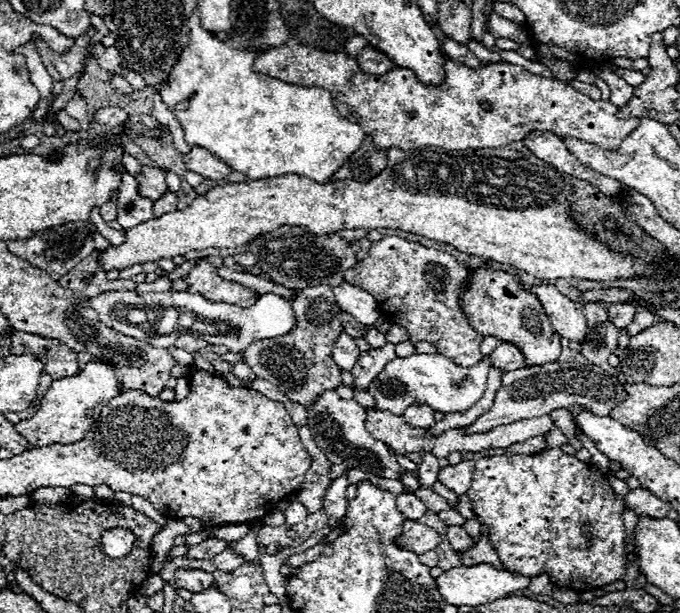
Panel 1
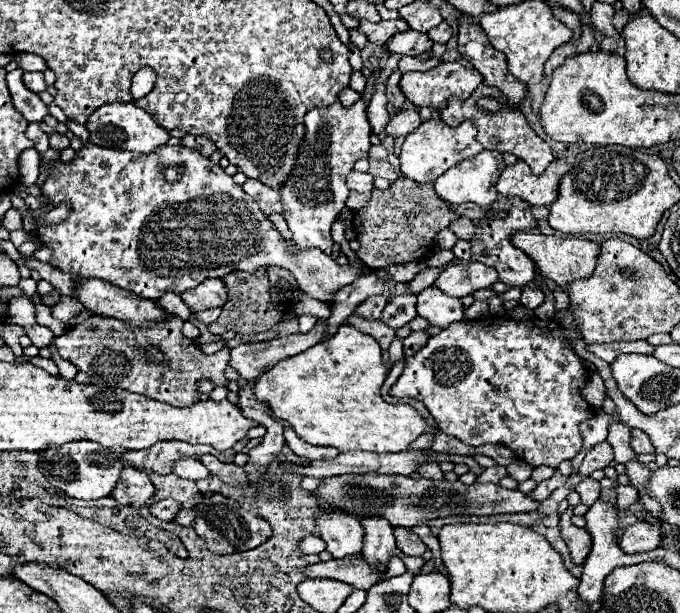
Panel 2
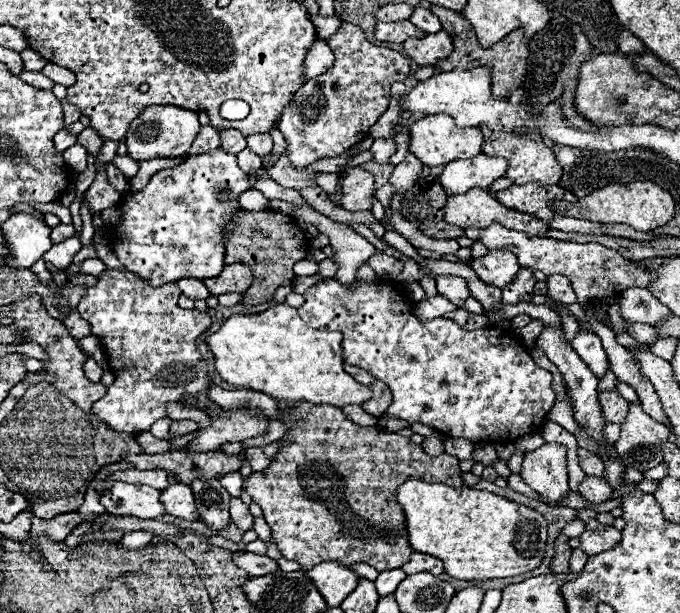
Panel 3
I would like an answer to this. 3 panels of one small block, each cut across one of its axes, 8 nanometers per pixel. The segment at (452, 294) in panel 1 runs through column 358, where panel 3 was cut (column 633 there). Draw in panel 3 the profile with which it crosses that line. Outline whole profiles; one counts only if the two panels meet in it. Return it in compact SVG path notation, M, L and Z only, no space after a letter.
M490 226L484 230L480 242L488 250L508 250L516 254L518 264L522 268L540 270L546 276L562 274L566 276L576 292L576 302L588 302L588 304L600 304L602 298L608 296L620 296L628 288L648 288L654 274L646 270L644 266L638 266L636 262L624 258L616 250L604 248L598 242L570 242L570 240L556 240L556 238L538 238L530 236L518 230L508 230L504 226Z

